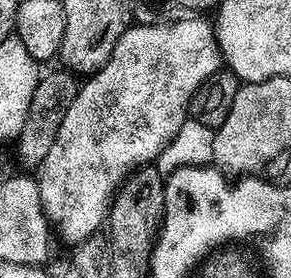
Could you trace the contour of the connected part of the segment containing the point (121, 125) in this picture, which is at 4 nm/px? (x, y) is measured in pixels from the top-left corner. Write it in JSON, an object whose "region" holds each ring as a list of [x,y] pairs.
{"region":[[[176,17],[173,23],[142,23],[128,28],[114,45],[110,61],[102,65],[95,75],[83,80],[70,109],[58,125],[58,137],[46,153],[46,161],[38,169],[40,200],[44,216],[51,230],[56,231],[71,245],[79,245],[91,239],[105,226],[112,198],[120,190],[120,184],[133,171],[149,166],[170,145],[184,121],[189,118],[190,104],[196,90],[206,80],[221,70],[222,56],[216,40],[216,29],[204,17]]]}

